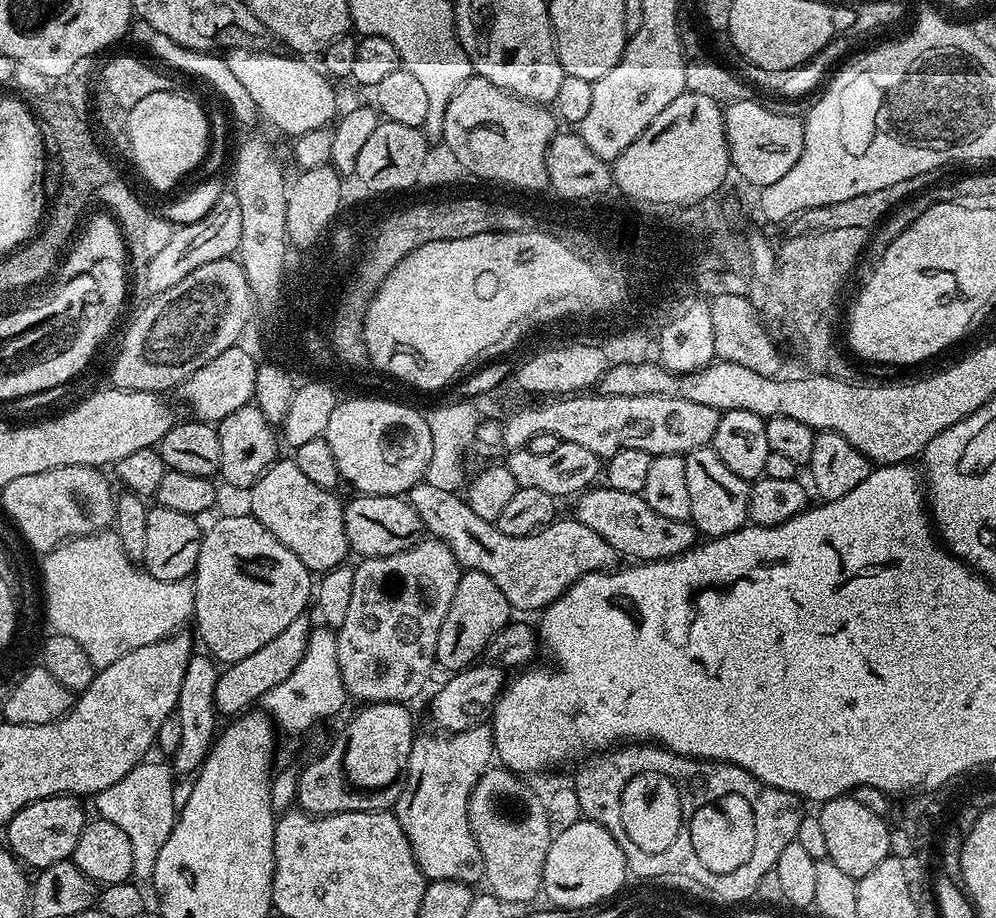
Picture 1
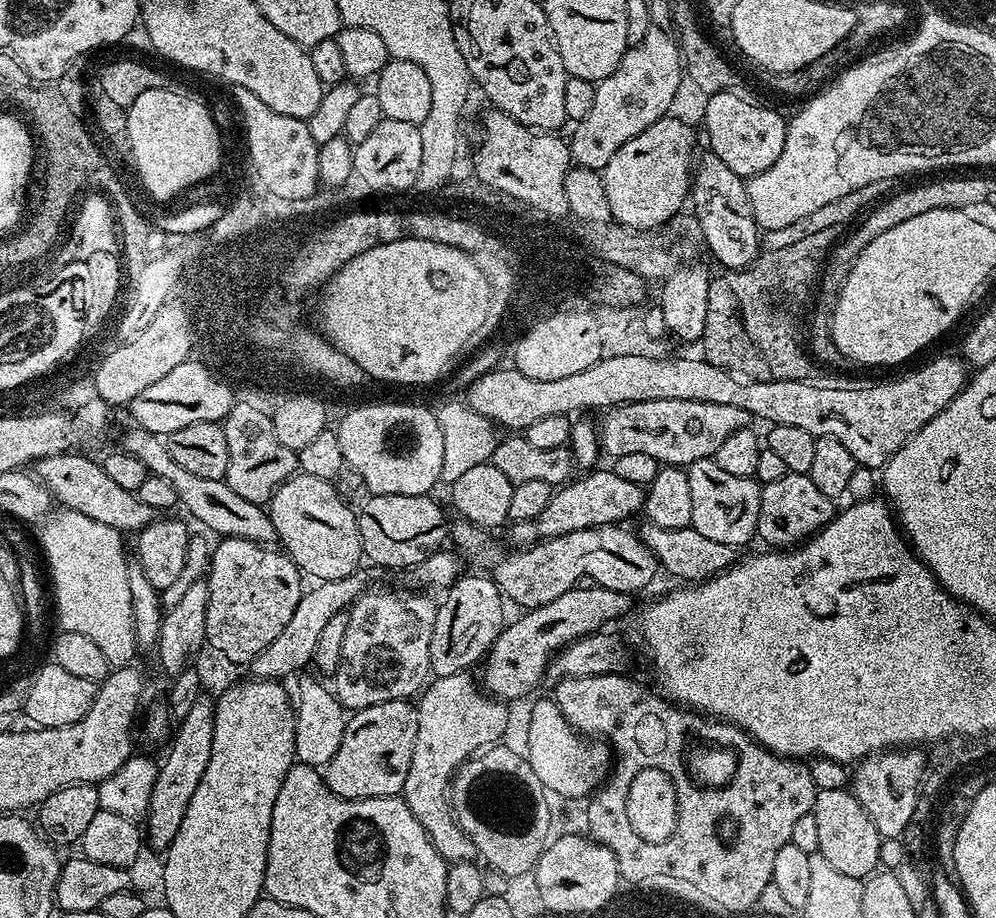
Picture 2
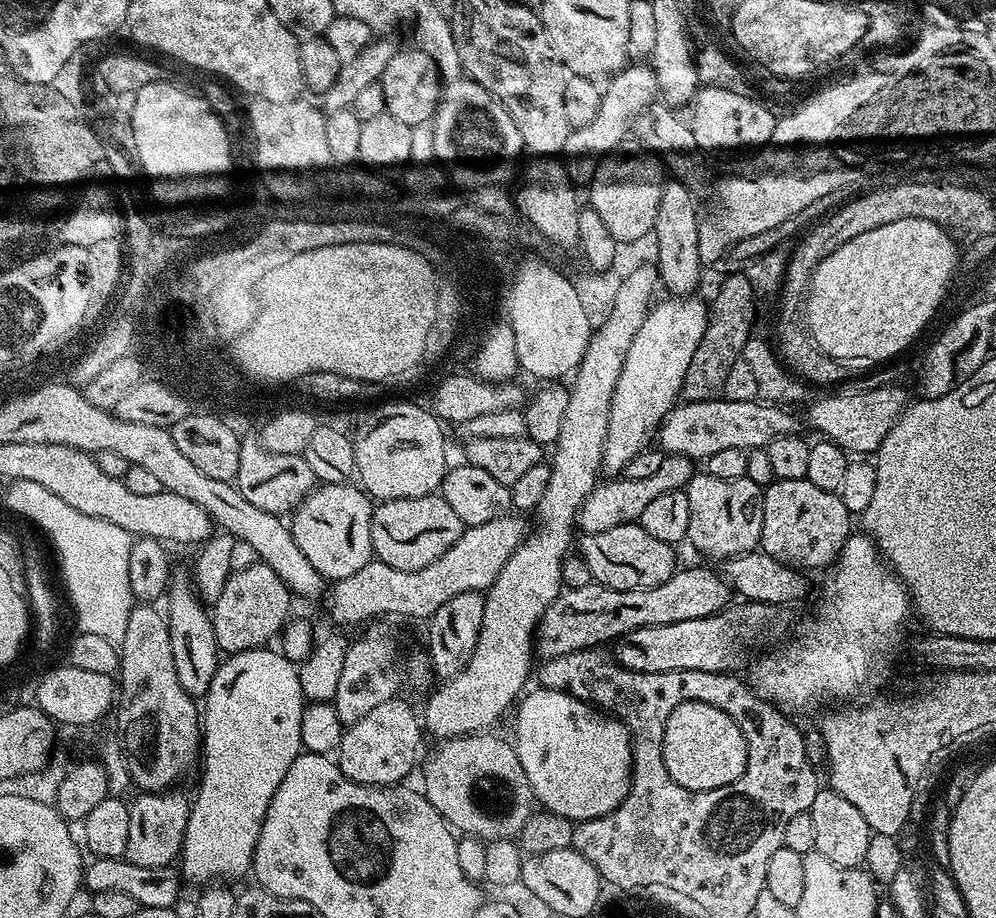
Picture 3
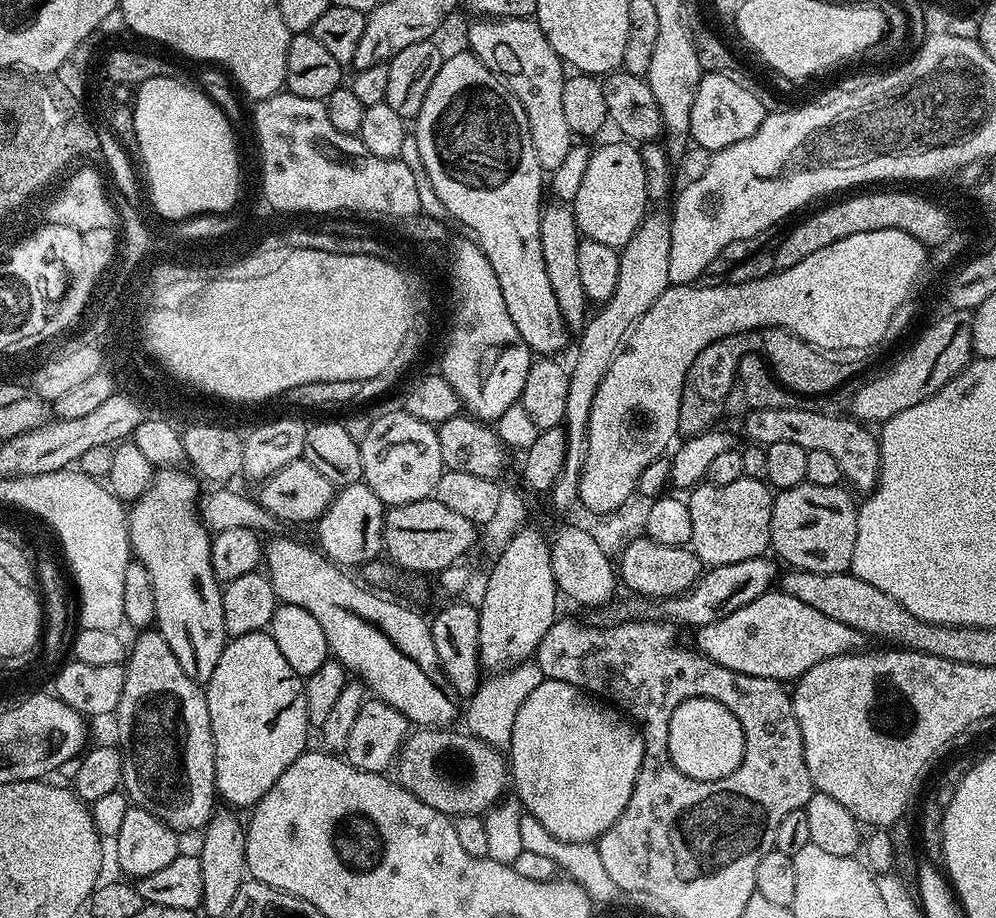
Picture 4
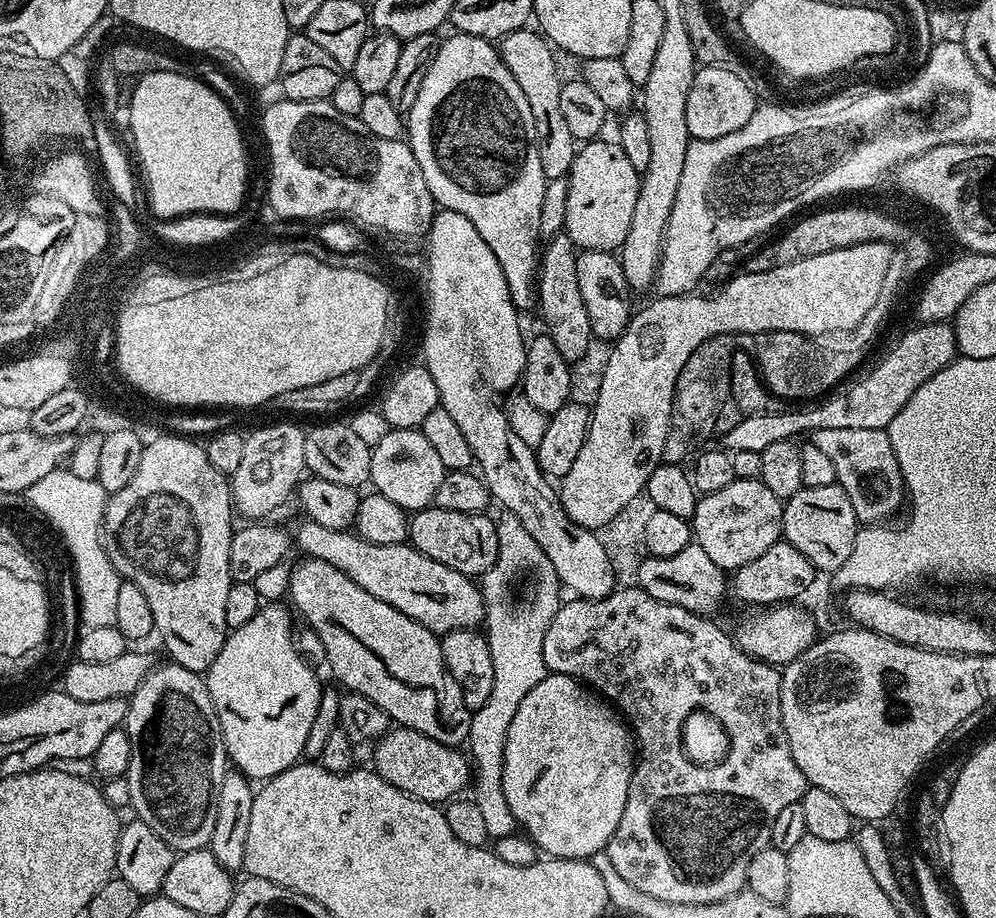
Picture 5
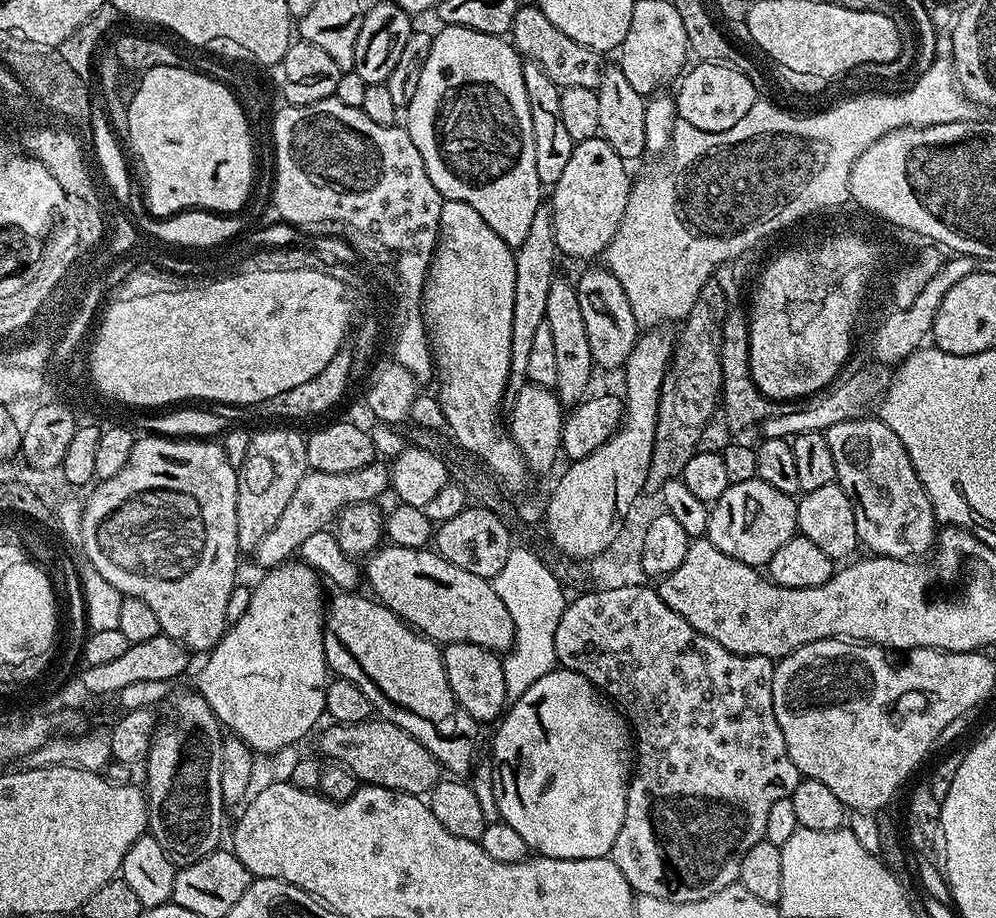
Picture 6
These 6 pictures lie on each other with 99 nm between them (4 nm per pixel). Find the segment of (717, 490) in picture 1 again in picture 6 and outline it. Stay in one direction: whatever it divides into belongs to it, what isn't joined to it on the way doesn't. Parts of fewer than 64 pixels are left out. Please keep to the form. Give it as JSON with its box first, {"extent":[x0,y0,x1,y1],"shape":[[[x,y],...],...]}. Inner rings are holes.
{"extent":[706,479,797,565],"shape":[[[758,479],[729,484],[726,494],[711,505],[706,538],[718,546],[722,554],[738,558],[738,562],[767,565],[778,549],[797,535],[796,505],[793,497],[782,494],[782,490],[774,490],[774,486],[766,486],[766,482]]]}

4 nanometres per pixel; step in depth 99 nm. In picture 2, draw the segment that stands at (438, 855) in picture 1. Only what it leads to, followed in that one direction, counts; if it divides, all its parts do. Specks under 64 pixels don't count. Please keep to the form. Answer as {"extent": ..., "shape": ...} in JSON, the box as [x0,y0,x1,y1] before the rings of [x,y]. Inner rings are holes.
{"extent":[402,672,509,862],"shape":[[[468,672],[438,676],[419,693],[418,738],[414,738],[414,758],[410,758],[410,774],[406,774],[402,793],[414,818],[422,822],[434,850],[438,850],[446,862],[472,860],[477,855],[476,848],[457,826],[450,811],[452,778],[481,750],[499,745],[508,728],[509,705],[489,696],[470,677]]]}

